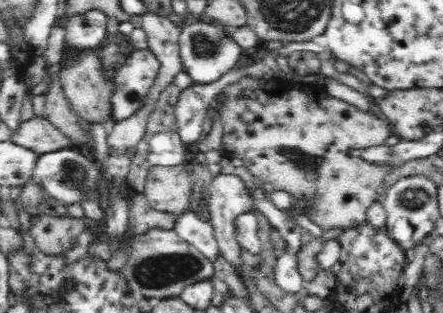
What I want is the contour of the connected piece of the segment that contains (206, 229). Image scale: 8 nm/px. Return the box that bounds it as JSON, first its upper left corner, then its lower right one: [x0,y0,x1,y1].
[173,210,219,261]

